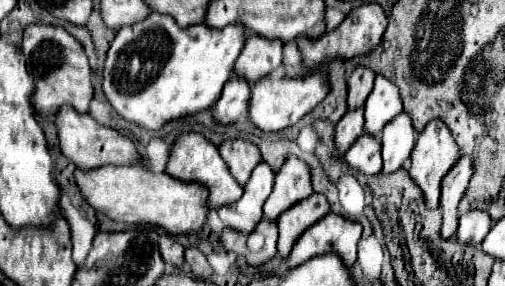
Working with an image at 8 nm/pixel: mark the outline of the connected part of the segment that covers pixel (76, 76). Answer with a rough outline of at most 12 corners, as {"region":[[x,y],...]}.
{"region":[[31,25],[21,45],[41,115],[89,113],[91,67],[63,27]]}

